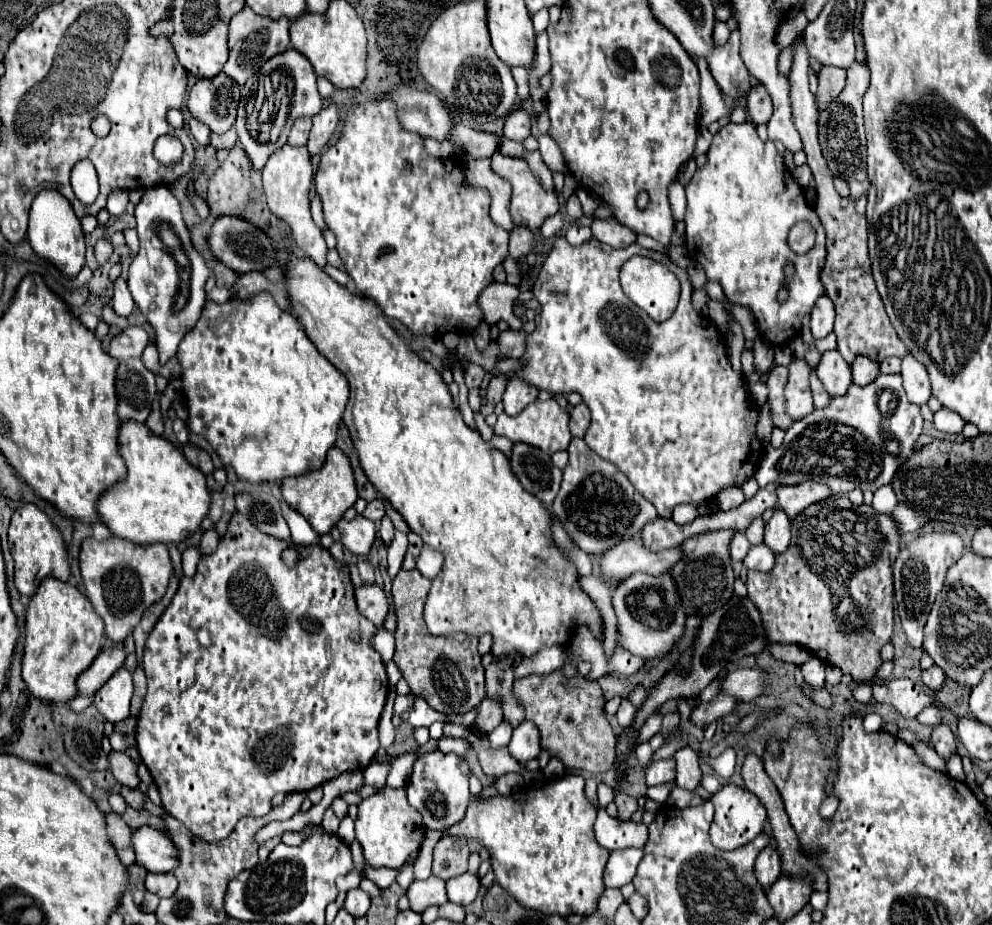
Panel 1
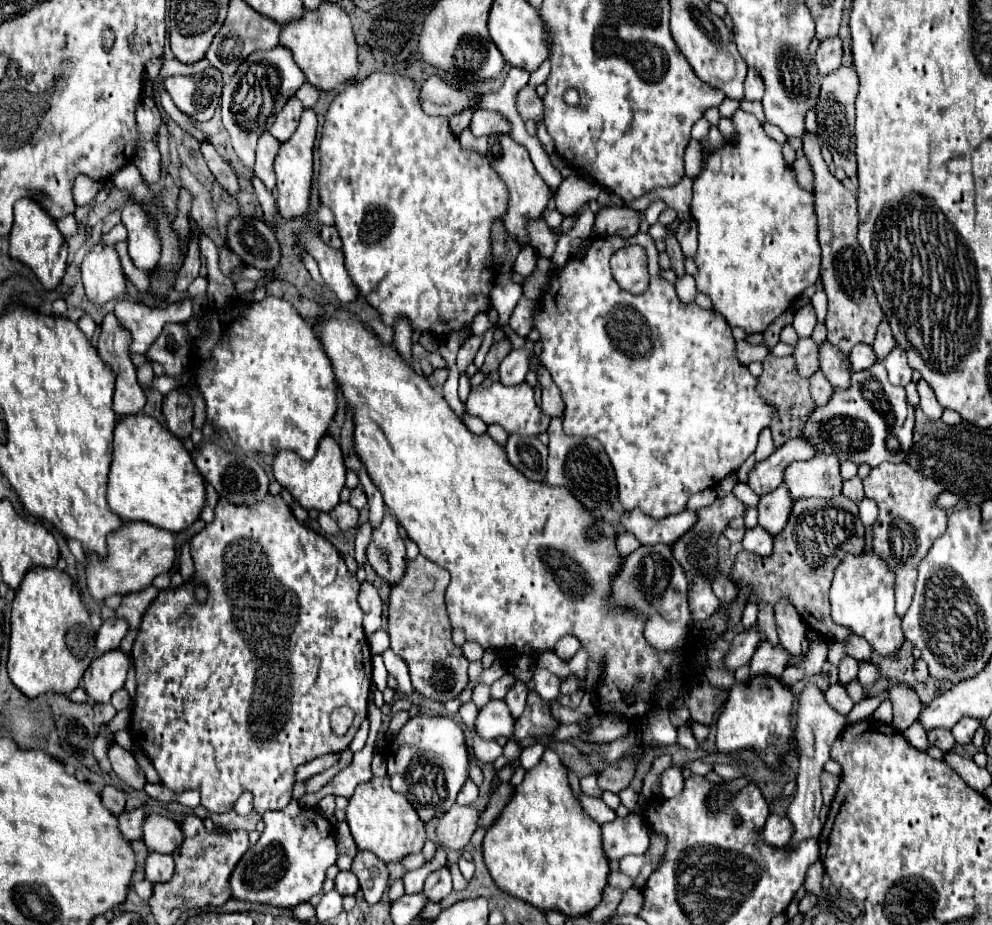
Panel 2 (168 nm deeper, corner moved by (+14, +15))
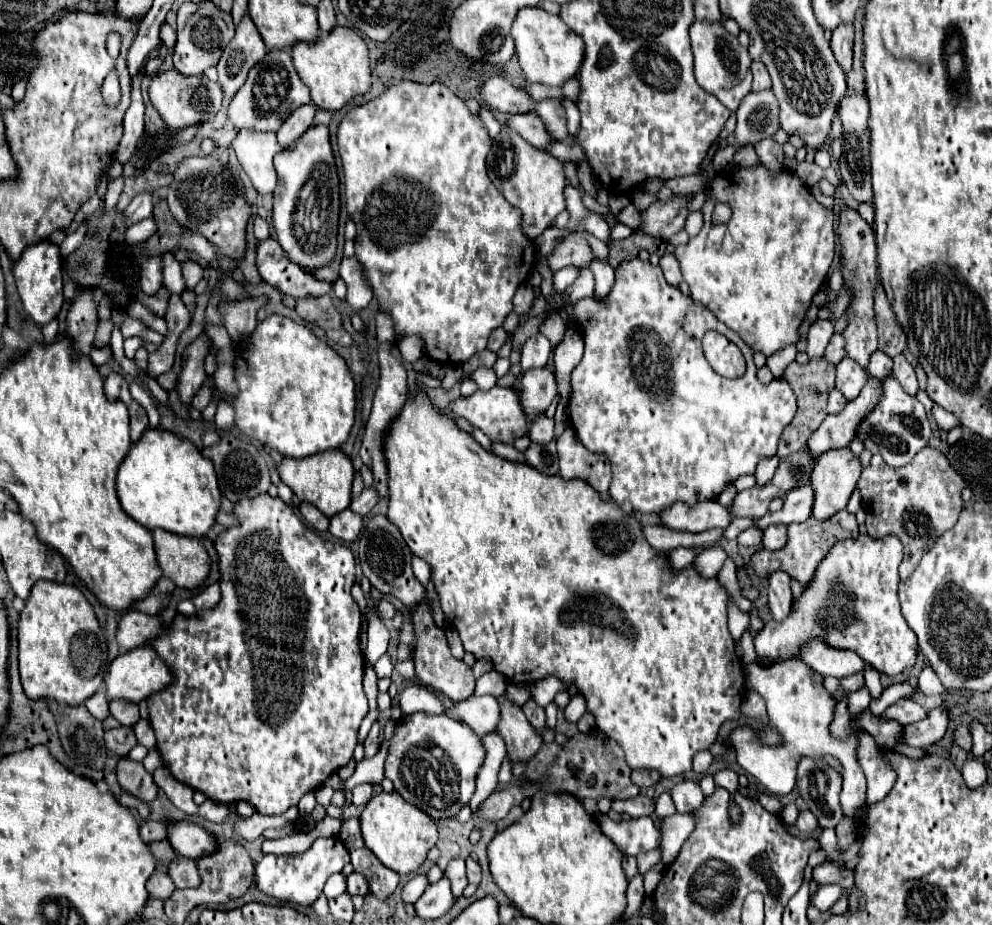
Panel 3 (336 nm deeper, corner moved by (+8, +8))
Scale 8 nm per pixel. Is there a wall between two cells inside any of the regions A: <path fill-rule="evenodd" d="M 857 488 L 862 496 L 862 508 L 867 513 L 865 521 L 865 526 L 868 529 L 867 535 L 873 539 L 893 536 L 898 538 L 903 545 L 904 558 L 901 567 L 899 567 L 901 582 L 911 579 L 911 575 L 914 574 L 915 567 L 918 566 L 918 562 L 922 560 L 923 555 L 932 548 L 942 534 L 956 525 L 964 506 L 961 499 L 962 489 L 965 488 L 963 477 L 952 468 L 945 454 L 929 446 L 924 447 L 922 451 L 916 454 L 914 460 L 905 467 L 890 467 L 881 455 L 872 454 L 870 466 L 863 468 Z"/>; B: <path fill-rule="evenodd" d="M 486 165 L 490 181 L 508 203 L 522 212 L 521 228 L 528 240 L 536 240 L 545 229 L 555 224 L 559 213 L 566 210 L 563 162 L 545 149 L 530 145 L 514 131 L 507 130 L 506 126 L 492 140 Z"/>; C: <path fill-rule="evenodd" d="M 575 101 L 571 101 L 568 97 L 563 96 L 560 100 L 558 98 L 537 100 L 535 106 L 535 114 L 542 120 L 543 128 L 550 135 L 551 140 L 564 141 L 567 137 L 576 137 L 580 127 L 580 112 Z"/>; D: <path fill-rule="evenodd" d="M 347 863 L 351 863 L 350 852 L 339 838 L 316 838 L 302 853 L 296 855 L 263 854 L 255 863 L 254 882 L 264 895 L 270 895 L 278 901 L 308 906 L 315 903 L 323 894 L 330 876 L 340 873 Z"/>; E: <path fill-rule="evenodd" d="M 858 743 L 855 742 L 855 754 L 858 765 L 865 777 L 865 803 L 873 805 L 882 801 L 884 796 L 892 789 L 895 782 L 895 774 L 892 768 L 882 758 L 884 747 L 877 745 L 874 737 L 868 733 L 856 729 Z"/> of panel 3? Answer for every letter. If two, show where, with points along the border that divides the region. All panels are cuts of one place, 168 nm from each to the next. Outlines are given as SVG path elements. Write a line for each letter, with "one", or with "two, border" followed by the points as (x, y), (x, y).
A: one
B: one
C: two, border (559, 100), (565, 113), (565, 125), (569, 135)
D: one
E: one

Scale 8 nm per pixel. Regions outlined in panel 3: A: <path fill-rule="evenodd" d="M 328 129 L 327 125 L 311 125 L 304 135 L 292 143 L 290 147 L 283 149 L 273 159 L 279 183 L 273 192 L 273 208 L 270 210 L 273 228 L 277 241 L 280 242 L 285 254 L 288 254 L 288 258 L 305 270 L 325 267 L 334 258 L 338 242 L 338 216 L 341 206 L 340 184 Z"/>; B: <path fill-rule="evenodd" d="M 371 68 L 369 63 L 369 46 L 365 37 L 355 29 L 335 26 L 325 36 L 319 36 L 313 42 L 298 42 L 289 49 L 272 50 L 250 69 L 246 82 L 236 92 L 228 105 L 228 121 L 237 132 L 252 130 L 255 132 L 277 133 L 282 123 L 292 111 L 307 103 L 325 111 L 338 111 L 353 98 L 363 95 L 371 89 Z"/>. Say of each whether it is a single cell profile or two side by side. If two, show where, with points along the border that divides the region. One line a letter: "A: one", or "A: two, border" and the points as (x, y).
A: one
B: two, border (288, 49), (293, 66), (300, 80), (309, 91), (311, 102)

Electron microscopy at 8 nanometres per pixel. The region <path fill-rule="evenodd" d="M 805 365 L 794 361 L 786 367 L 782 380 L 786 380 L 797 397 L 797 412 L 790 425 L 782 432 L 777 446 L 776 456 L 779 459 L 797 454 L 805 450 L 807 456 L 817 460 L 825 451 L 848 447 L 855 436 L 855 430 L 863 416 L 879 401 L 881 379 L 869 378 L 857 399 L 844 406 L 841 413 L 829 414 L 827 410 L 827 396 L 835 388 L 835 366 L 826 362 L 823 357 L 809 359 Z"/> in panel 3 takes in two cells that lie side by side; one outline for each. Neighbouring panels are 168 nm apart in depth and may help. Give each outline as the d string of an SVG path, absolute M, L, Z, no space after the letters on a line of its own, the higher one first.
M823 357L819 359L809 359L805 365L794 361L786 367L782 374L782 380L786 380L797 397L797 412L790 425L782 432L777 446L776 456L779 459L797 454L800 450L805 450L807 441L818 426L822 424L827 410L827 396L835 388L835 366L826 362Z
M869 378L858 398L848 402L841 413L826 415L807 441L809 458L817 460L825 451L850 445L860 420L878 404L881 383L881 379Z

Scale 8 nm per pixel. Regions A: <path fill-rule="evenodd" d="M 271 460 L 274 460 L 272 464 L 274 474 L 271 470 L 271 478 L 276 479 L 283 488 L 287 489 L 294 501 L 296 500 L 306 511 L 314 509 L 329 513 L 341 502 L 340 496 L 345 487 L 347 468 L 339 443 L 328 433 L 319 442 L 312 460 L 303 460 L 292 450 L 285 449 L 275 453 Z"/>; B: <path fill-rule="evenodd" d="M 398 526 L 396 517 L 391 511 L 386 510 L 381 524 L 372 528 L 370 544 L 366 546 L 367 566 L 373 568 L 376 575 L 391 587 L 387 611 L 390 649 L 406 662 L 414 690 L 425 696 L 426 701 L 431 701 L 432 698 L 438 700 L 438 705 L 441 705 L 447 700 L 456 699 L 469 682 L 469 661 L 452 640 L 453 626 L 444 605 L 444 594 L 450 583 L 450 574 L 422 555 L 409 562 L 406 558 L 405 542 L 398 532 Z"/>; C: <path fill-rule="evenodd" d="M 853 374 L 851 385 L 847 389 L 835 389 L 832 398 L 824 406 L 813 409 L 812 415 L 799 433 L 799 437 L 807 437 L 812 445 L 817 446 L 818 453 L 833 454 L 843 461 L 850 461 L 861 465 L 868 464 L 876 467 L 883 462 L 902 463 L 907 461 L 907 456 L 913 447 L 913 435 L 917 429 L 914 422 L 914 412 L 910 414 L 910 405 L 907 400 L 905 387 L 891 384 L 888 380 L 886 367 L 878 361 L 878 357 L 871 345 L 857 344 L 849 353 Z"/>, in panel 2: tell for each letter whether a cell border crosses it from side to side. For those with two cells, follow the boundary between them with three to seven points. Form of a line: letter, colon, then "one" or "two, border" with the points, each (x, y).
A: one
B: two, border (408, 561), (402, 577), (390, 586)
C: two, border (879, 361), (865, 369), (853, 371)

